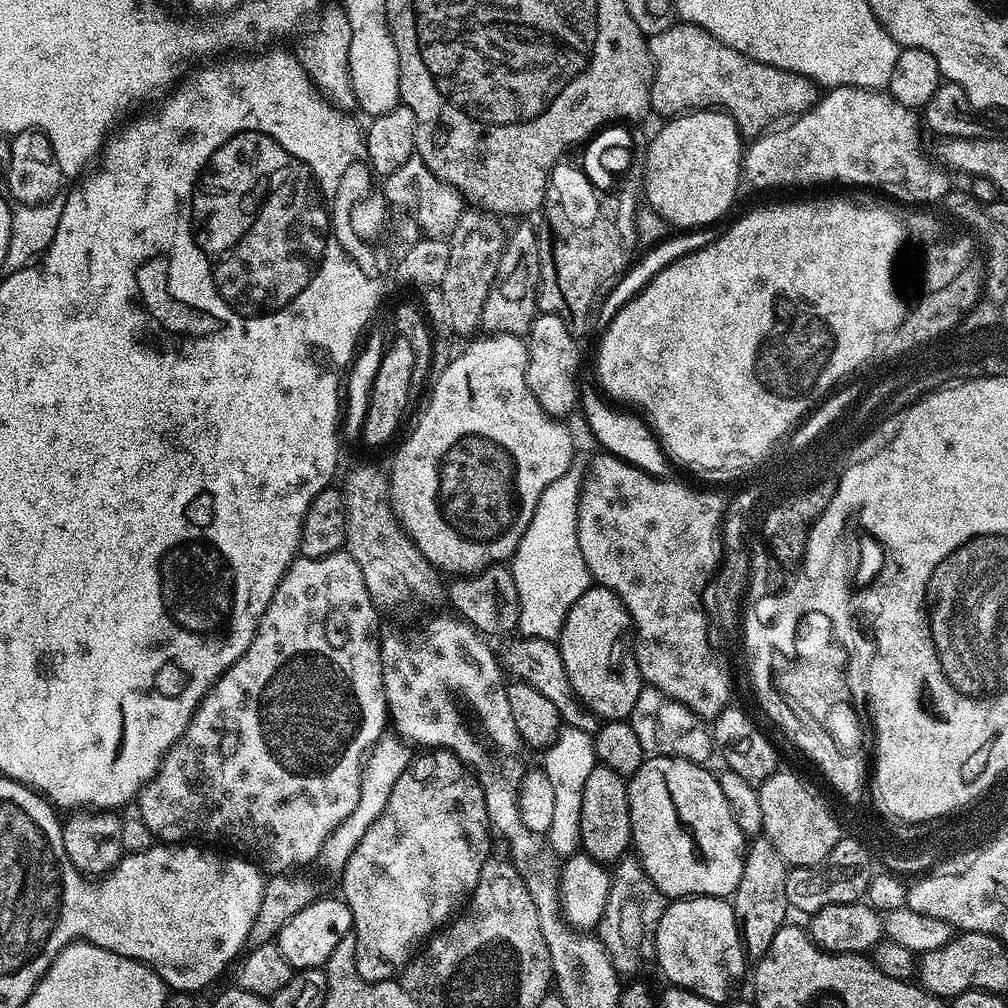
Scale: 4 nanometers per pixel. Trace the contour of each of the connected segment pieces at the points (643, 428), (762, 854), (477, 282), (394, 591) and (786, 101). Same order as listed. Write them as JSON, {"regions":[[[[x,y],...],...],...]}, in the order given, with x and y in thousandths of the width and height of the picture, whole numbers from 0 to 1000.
{"regions":[[[[581,379],[575,381],[573,403],[586,431],[598,443],[596,444],[598,447],[653,475],[662,475],[666,471],[664,453],[659,448],[654,434],[647,428],[641,417],[609,404],[596,393],[594,386],[589,381],[587,383]]],[[[751,828],[741,838],[736,871],[724,890],[724,896],[734,924],[734,933],[738,936],[738,943],[743,949],[758,948],[760,942],[764,942],[764,935],[768,935],[768,927],[772,927],[772,923],[777,921],[783,912],[784,898],[780,891],[780,871],[783,864],[776,847],[768,843],[768,835],[761,833],[758,828]]],[[[464,204],[454,216],[454,224],[450,224],[448,233],[443,235],[446,261],[442,264],[442,272],[436,285],[447,307],[447,318],[453,334],[467,334],[471,330],[468,328],[476,325],[478,304],[482,304],[482,292],[490,280],[490,272],[494,272],[494,260],[500,251],[502,226],[500,230],[499,220],[491,210]]],[[[349,464],[341,472],[339,489],[343,512],[340,543],[345,552],[355,558],[355,565],[359,565],[363,585],[370,596],[377,601],[401,599],[404,595],[418,595],[421,599],[439,596],[441,576],[434,563],[413,545],[413,539],[406,534],[391,510],[385,492],[384,471],[373,464]]],[[[682,22],[668,24],[665,30],[643,40],[643,50],[650,67],[646,110],[659,115],[655,117],[666,117],[688,109],[715,107],[726,116],[730,126],[739,136],[749,137],[763,130],[771,121],[781,120],[783,117],[793,115],[795,111],[802,110],[809,105],[812,98],[811,84],[801,76],[745,60],[743,56],[737,56],[732,50],[720,46],[715,40],[705,36],[692,24]]]]}

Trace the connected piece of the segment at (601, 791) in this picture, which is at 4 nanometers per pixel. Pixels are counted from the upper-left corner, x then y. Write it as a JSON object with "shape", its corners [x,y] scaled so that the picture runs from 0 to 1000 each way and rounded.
{"shape":[[[592,757],[581,772],[581,784],[577,784],[577,812],[575,813],[575,841],[585,851],[600,859],[610,858],[624,844],[627,835],[623,774],[609,768],[599,758]]]}

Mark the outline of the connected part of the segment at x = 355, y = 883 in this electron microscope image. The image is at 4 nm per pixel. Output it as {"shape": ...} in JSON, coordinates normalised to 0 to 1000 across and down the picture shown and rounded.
{"shape":[[[425,744],[417,749],[421,750],[415,751],[414,754],[412,751],[406,757],[405,762],[399,764],[399,772],[395,772],[395,776],[391,776],[391,784],[387,787],[386,794],[383,795],[383,804],[379,804],[379,808],[375,808],[371,819],[367,819],[367,823],[363,823],[363,827],[359,827],[359,835],[355,835],[351,847],[347,847],[347,855],[343,855],[339,866],[339,872],[341,872],[339,892],[344,897],[345,902],[349,904],[349,925],[353,931],[353,961],[357,969],[366,974],[390,971],[401,957],[414,947],[415,938],[424,934],[430,926],[441,920],[449,912],[453,902],[467,890],[474,871],[478,867],[478,859],[486,852],[486,845],[484,845],[484,825],[486,826],[484,805],[480,795],[480,786],[476,783],[476,778],[471,770],[464,765],[460,756],[449,746]]]}

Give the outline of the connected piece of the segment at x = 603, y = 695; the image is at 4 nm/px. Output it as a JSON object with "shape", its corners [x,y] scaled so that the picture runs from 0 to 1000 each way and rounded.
{"shape":[[[584,581],[565,605],[554,632],[554,642],[558,649],[558,661],[562,661],[562,669],[565,673],[565,681],[579,701],[599,716],[623,714],[629,704],[629,696],[633,696],[637,676],[631,660],[627,610],[611,589],[604,583]]]}

